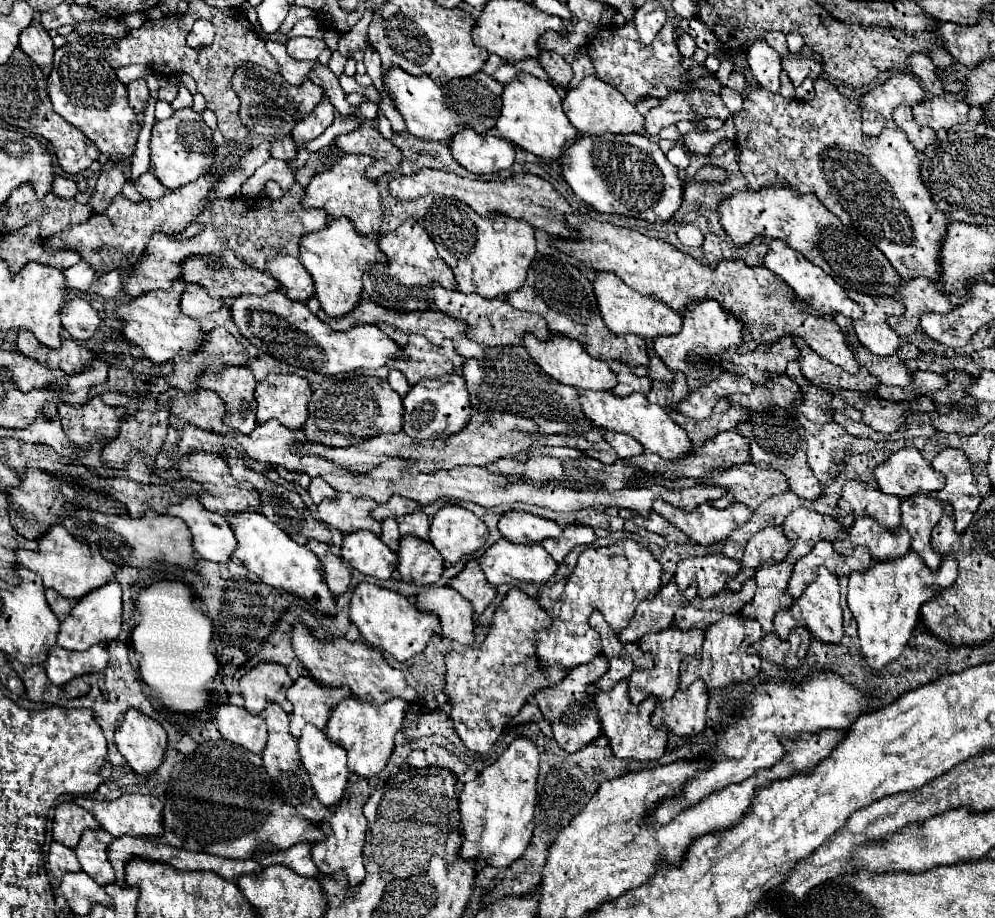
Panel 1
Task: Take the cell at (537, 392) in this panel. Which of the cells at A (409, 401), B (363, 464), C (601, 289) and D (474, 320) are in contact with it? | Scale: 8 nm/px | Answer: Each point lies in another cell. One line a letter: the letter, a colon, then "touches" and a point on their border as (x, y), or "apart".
A: touches (467, 391)
B: touches (507, 413)
C: apart
D: touches (502, 345)

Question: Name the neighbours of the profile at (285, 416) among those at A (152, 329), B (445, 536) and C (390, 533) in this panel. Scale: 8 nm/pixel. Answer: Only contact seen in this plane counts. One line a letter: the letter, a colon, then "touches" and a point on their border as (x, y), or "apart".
A: apart
B: apart
C: apart

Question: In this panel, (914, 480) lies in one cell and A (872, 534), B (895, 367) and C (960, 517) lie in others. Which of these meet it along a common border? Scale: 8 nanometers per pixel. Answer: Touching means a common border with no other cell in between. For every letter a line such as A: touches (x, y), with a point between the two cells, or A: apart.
A: apart
B: apart
C: touches (942, 474)

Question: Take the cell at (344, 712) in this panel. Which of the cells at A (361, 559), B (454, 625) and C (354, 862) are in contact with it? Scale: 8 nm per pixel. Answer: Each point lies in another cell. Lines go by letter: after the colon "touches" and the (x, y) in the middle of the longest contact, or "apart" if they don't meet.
A: apart
B: apart
C: touches (359, 775)

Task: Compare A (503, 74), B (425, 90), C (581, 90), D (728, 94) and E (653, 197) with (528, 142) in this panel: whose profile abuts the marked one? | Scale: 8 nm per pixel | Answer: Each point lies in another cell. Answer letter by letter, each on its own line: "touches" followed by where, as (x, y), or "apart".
A: touches (513, 78)
B: touches (500, 107)
C: touches (568, 118)
D: apart
E: touches (567, 148)

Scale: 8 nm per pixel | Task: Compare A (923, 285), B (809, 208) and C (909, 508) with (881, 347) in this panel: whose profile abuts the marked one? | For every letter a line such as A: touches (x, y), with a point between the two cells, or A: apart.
A: touches (897, 316)
B: touches (873, 295)
C: apart

